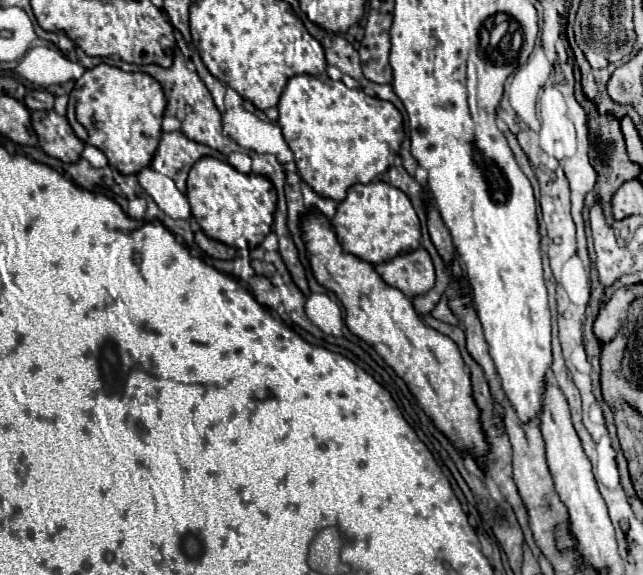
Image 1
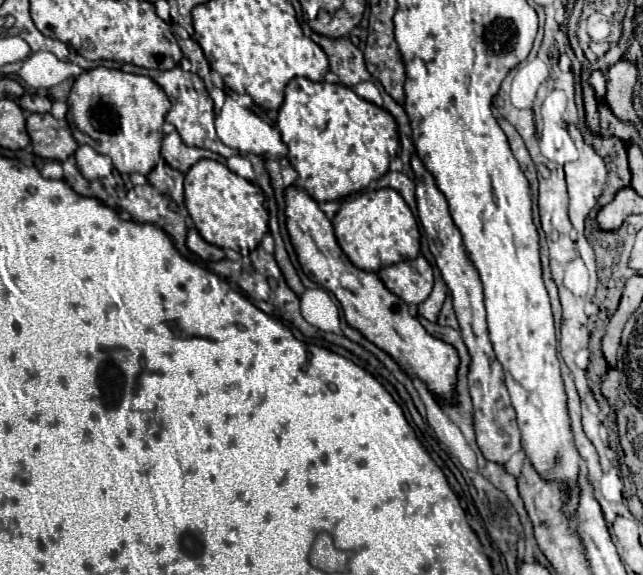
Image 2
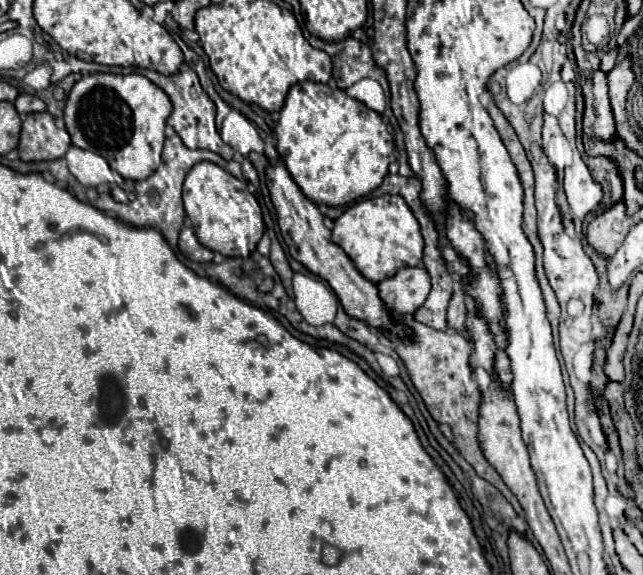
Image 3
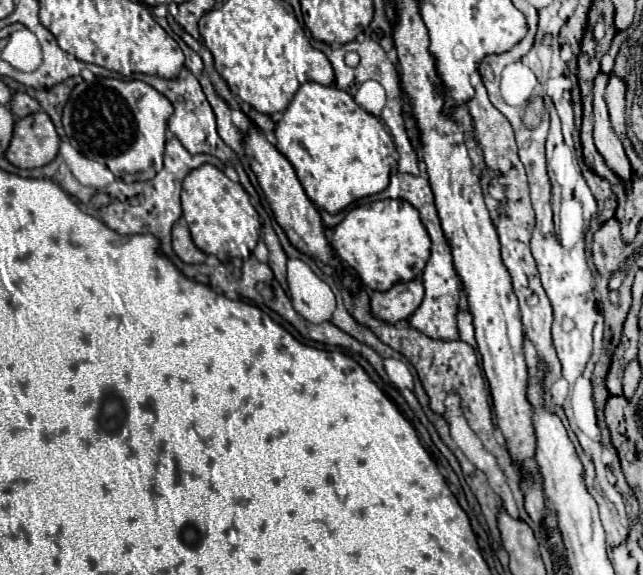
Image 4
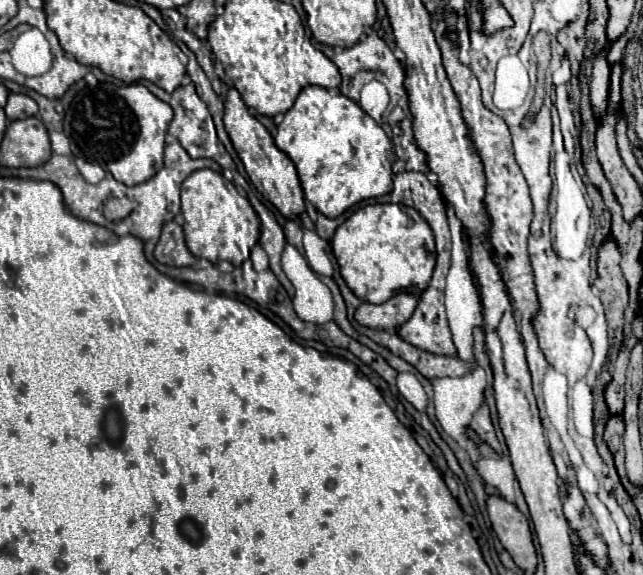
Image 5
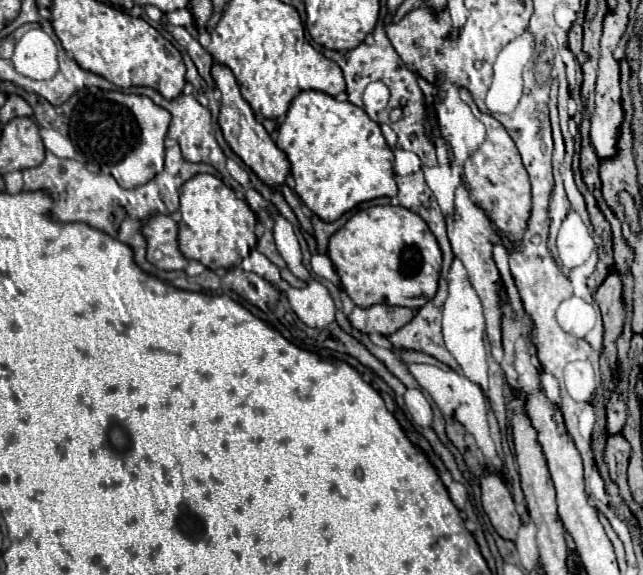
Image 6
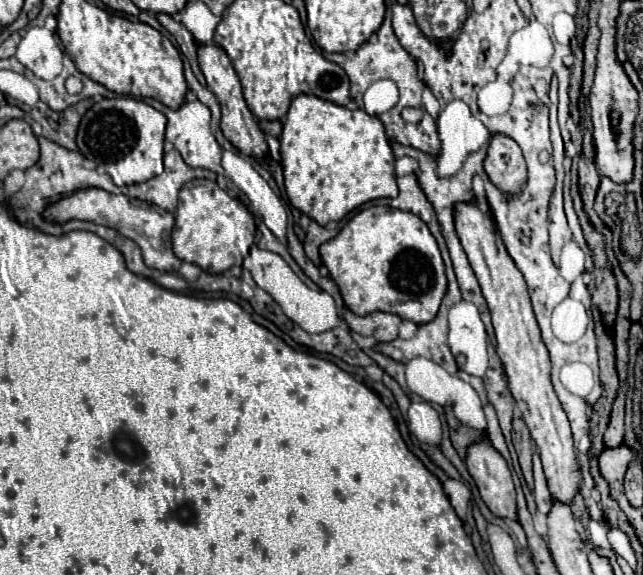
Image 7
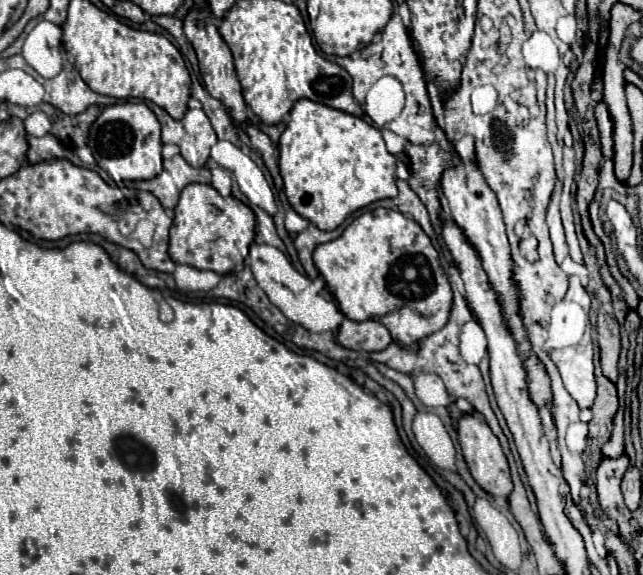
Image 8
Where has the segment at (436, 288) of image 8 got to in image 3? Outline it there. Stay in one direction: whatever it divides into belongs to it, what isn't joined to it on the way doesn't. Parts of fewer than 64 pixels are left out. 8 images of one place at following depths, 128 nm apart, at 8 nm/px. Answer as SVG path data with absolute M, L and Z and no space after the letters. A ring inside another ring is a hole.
M384 194L374 200L364 198L352 204L334 222L332 242L338 244L350 256L360 274L374 284L386 280L388 276L394 276L400 268L422 264L424 238L420 234L420 224L402 196Z

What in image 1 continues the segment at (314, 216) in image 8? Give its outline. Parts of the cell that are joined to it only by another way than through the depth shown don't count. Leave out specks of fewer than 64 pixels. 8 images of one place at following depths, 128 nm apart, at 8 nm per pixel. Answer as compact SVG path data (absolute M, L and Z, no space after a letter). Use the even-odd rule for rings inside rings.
M300 74L292 76L280 96L278 102L278 126L282 128L284 140L288 142L290 150L294 152L294 160L302 180L322 198L332 198L342 202L346 190L354 184L368 184L378 174L393 166L398 155L402 141L405 138L402 128L402 116L394 108L394 104L372 98L358 88L346 88L344 82L332 82L332 86L324 84L316 76Z

